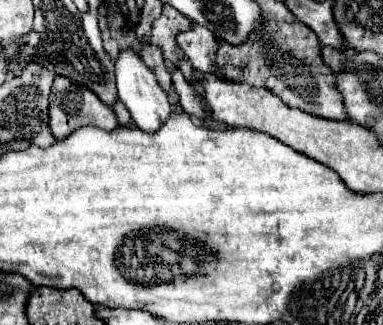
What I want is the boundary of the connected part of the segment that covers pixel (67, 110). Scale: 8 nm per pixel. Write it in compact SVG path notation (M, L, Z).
M56 77L50 93L50 105L48 105L48 117L50 117L50 131L56 139L64 139L74 129L92 125L106 131L112 131L118 125L116 113L110 105L104 101L98 101L96 93L90 93L90 89L82 89L82 85L76 85L76 81L70 81L68 77Z

